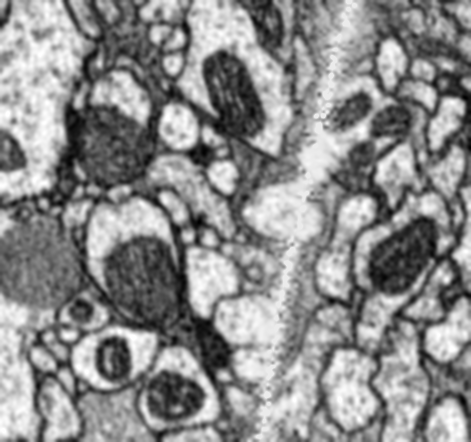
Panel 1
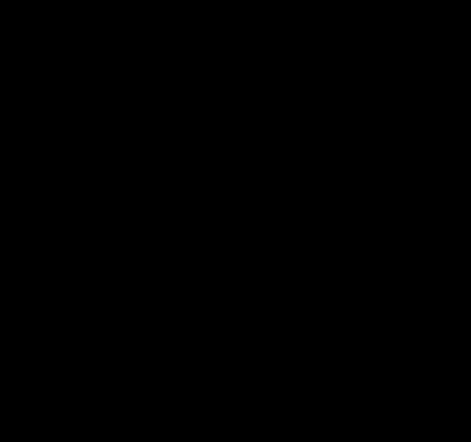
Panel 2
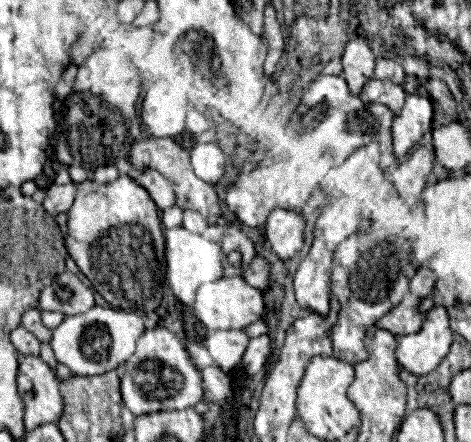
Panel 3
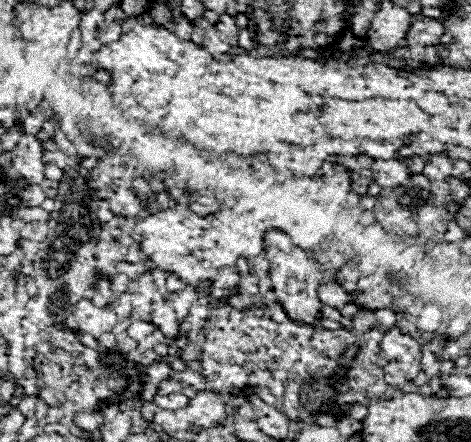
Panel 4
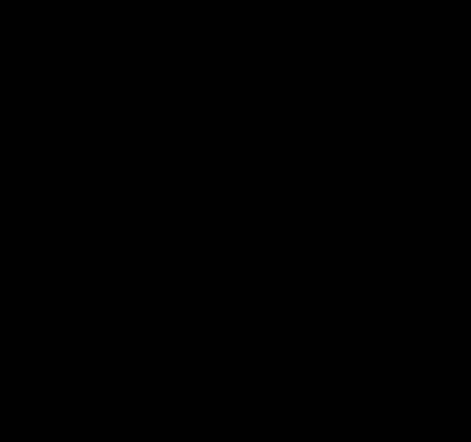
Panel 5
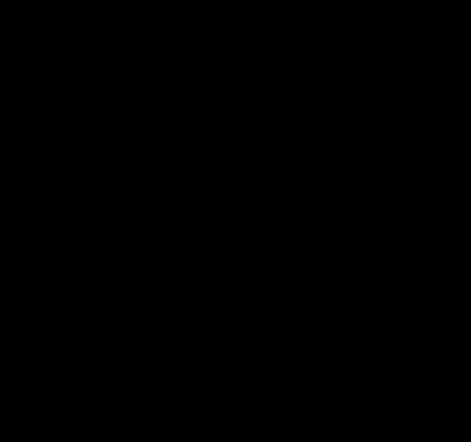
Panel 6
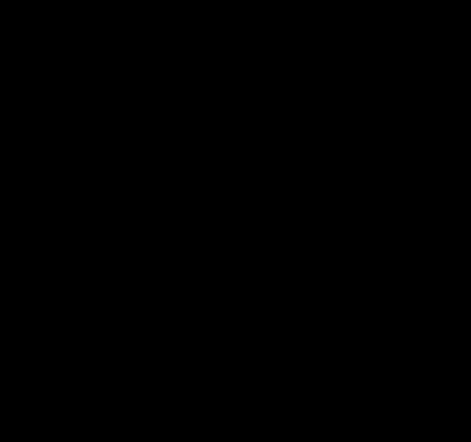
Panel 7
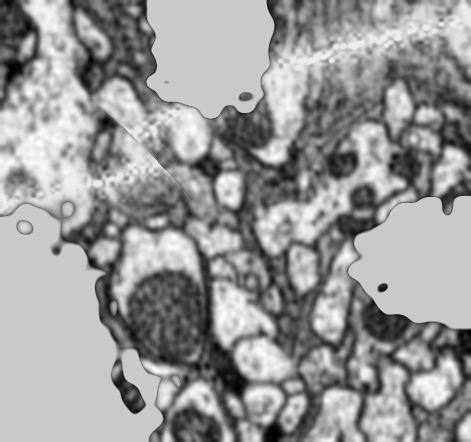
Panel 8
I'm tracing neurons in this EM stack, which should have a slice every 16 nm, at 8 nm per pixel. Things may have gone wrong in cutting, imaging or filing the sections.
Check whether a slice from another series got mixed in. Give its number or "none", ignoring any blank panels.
4

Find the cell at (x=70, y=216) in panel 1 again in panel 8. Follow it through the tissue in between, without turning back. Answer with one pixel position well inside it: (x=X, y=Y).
(x=102, y=253)

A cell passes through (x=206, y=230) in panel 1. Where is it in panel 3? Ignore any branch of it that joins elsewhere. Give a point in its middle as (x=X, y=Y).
(x=194, y=221)

